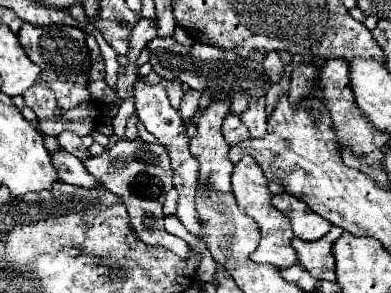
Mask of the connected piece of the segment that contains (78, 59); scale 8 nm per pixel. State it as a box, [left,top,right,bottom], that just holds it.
[18,23,96,137]

